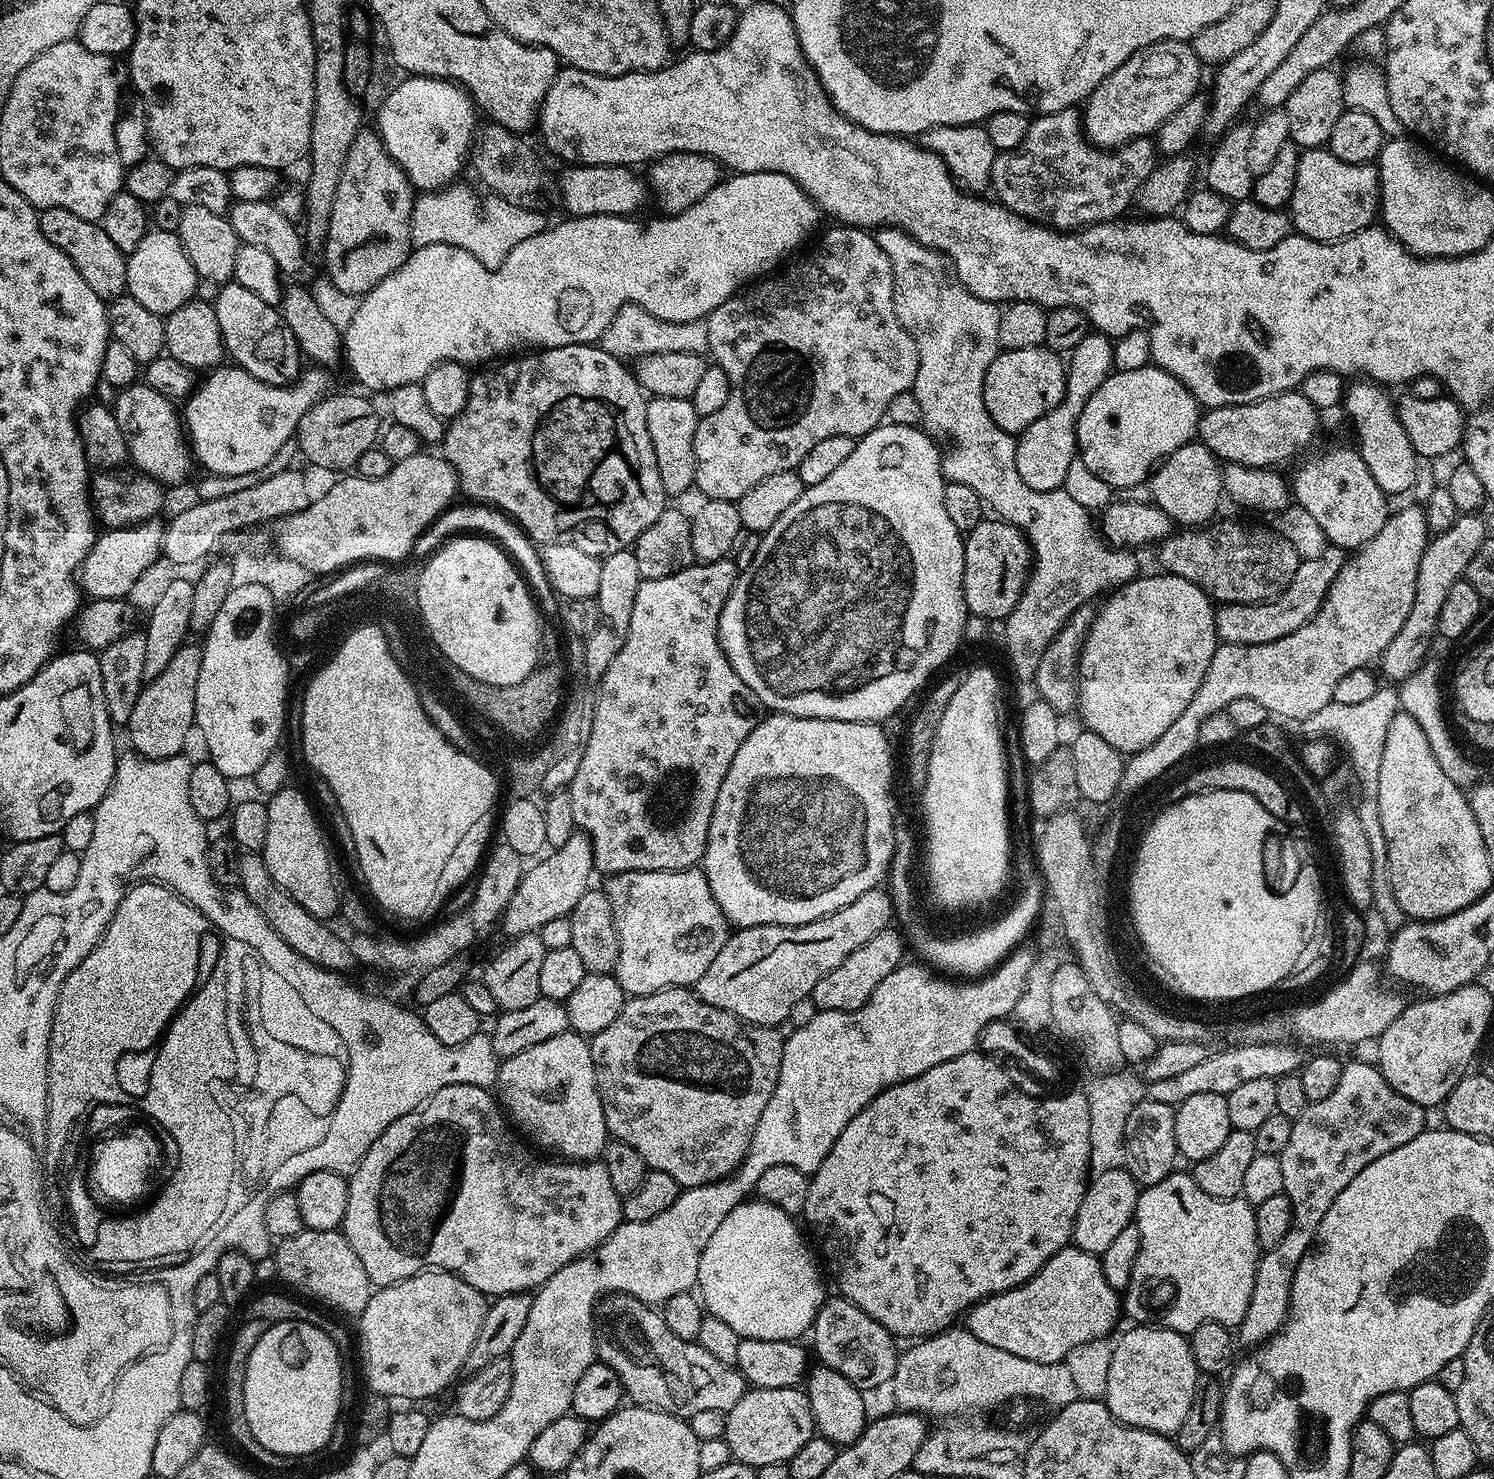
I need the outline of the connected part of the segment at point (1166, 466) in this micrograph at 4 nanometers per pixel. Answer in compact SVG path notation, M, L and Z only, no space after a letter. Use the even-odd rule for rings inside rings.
M1199 442L1183 444L1156 466L1146 481L1152 491L1151 503L1157 504L1176 526L1204 526L1225 499L1224 473L1221 461L1208 447Z

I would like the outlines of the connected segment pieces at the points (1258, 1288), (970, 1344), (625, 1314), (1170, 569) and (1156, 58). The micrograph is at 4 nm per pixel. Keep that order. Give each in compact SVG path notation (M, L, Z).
M1348 1060L1342 1070L1342 1078L1338 1078L1338 1087L1334 1089L1334 1094L1330 1094L1327 1098L1322 1098L1322 1102L1314 1102L1309 1104L1306 1110L1302 1110L1302 1114L1297 1120L1292 1121L1292 1129L1290 1130L1290 1142L1286 1142L1286 1150L1282 1150L1279 1154L1282 1162L1282 1186L1284 1187L1284 1195L1290 1198L1290 1210L1292 1217L1290 1218L1290 1230L1286 1230L1286 1235L1278 1241L1278 1246L1267 1249L1261 1255L1258 1262L1258 1270L1254 1274L1254 1294L1250 1294L1250 1306L1246 1306L1246 1318L1242 1318L1242 1322L1238 1326L1238 1340L1241 1345L1259 1346L1264 1343L1270 1336L1276 1335L1284 1326L1284 1321L1288 1319L1288 1307L1290 1306L1290 1290L1294 1282L1294 1270L1298 1270L1298 1262L1302 1262L1302 1258L1308 1253L1312 1243L1316 1241L1318 1234L1318 1226L1322 1222L1322 1218L1326 1214L1326 1210L1330 1210L1330 1206L1334 1206L1334 1198L1338 1194L1342 1194L1342 1190L1346 1190L1346 1186L1350 1186L1350 1182L1354 1182L1354 1178L1358 1174L1362 1174L1362 1170L1366 1170L1366 1166L1370 1166L1370 1162L1374 1162L1374 1158L1382 1158L1382 1154L1390 1154L1390 1150L1398 1150L1398 1146L1406 1146L1406 1142L1410 1142L1410 1138L1418 1138L1420 1132L1425 1131L1424 1116L1426 1109L1421 1104L1410 1102L1410 1098L1402 1098L1402 1094L1398 1094L1398 1090L1394 1090L1390 1086L1390 1082L1386 1082L1386 1078L1382 1078L1379 1067L1375 1063L1363 1064L1360 1060Z
M953 1326L921 1339L913 1348L899 1353L896 1369L890 1381L892 1396L896 1399L895 1407L901 1412L915 1412L925 1418L932 1416L976 1416L979 1412L988 1412L995 1404L1001 1406L1016 1402L1023 1397L1025 1401L1041 1400L1044 1404L1055 1406L1068 1405L1081 1399L1081 1394L1074 1386L1073 1375L1064 1362L1030 1362L1030 1358L1018 1358L1014 1354L1006 1354L1006 1350L998 1350L998 1346L986 1346L986 1342L978 1342L967 1327Z
M613 1294L603 1301L602 1309L608 1317L599 1325L596 1337L596 1355L599 1363L610 1366L622 1382L627 1399L633 1405L646 1408L657 1408L672 1416L691 1418L698 1410L718 1410L727 1413L742 1398L746 1391L743 1374L735 1367L718 1362L714 1354L702 1350L694 1340L683 1340L678 1334L670 1334L663 1315L655 1307L642 1303L633 1296Z
M1240 524L1212 527L1180 530L1161 540L1161 569L1167 575L1194 582L1220 604L1265 604L1267 600L1277 600L1298 574L1302 553L1286 537L1276 532L1248 533Z
M1159 40L1138 50L1114 74L1110 74L1088 95L1082 108L1085 135L1099 148L1115 150L1132 140L1151 137L1178 109L1186 106L1191 96L1197 95L1200 84L1200 59L1194 54L1191 43L1182 40Z

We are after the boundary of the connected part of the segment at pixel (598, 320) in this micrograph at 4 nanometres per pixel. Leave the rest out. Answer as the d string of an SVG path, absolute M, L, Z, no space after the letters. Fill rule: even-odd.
M737 172L729 175L729 177L729 180L728 177L721 179L720 183L714 186L714 190L710 190L710 194L698 198L698 202L694 202L694 206L690 206L681 212L661 215L659 217L661 220L636 220L640 218L633 218L632 216L574 216L564 218L561 224L553 223L543 232L526 238L526 242L518 242L518 246L514 246L514 250L510 250L506 262L502 262L500 268L482 266L482 262L478 262L478 258L474 258L474 254L470 254L458 246L435 244L421 248L413 247L412 253L406 258L406 262L402 266L398 266L398 270L394 270L394 274L390 274L382 282L378 282L378 286L374 286L364 293L362 299L357 303L361 304L357 306L356 313L349 318L348 329L345 327L342 332L343 359L346 364L348 360L348 368L352 371L353 378L360 380L362 387L369 388L369 390L364 390L369 393L381 392L384 394L398 386L421 383L426 378L426 374L430 374L430 370L439 364L484 366L497 358L504 358L515 353L517 351L515 348L519 344L529 344L527 347L532 350L543 350L566 346L567 344L590 344L599 341L610 326L610 322L614 322L618 310L622 310L624 304L642 306L642 310L646 310L650 314L654 314L654 318L662 318L666 322L704 320L714 309L722 306L722 302L726 302L731 296L737 295L749 282L771 273L777 267L775 264L787 252L794 251L815 230L816 223L822 220L822 213L816 207L816 203L800 189L798 182L794 182L786 174Z

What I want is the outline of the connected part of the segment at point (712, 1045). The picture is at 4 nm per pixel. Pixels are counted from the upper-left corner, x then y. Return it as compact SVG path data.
M664 988L654 994L625 999L622 1014L618 1014L618 1018L614 1018L614 1022L610 1022L606 1030L602 1030L590 1040L597 1090L600 1092L602 1110L605 1112L607 1131L615 1139L626 1142L626 1146L634 1146L634 1150L642 1154L651 1171L670 1174L670 1178L674 1178L674 1182L678 1182L681 1189L697 1188L725 1180L746 1158L750 1142L754 1138L754 1130L758 1130L758 1118L762 1118L762 1110L766 1110L766 1102L770 1102L770 1094L774 1094L774 1086L778 1082L782 1066L784 1042L775 1026L761 1028L755 1024L747 1024L745 1020L739 1020L726 1010L718 1010L718 1006L702 1002L695 991L688 988Z

